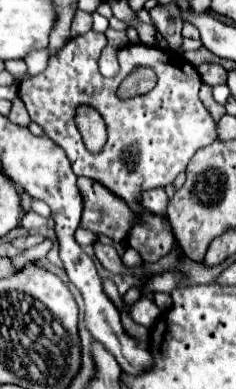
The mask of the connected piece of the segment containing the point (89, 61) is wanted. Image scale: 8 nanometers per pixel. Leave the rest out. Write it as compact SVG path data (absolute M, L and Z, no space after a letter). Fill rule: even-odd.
M86 32L70 38L68 44L50 56L44 72L28 76L18 84L18 96L26 104L32 122L40 124L46 136L66 152L76 176L86 176L100 182L130 206L140 224L132 226L128 244L144 256L144 262L156 262L174 248L176 238L172 234L172 226L164 224L168 222L164 216L152 214L140 206L140 194L150 188L172 184L174 178L186 170L196 150L212 144L218 138L216 124L198 98L202 80L196 68L182 56L164 52L156 46L130 44L118 50L118 74L114 78L104 78L98 70L98 58L104 46L106 38L98 32ZM136 66L154 68L158 74L158 84L142 96L118 98L116 90L120 82ZM80 106L94 108L106 122L108 142L100 154L90 154L80 140L80 132L74 122Z

